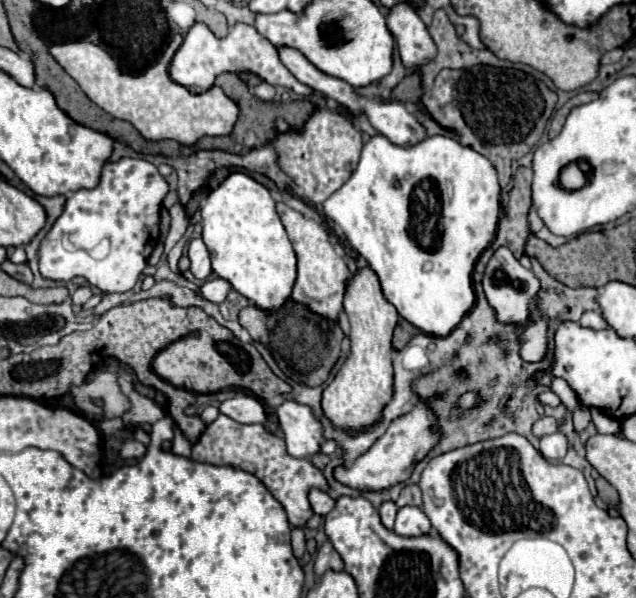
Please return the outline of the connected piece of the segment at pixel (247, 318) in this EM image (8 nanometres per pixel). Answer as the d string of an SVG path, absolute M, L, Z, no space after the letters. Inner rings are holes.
M292 299L278 311L266 311L250 303L240 311L240 325L250 333L254 341L268 345L268 351L274 355L278 367L296 383L308 387L322 385L328 379L330 369L338 361L342 339L338 323L310 311L302 303L294 303Z

